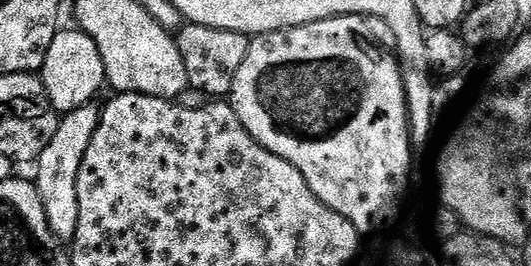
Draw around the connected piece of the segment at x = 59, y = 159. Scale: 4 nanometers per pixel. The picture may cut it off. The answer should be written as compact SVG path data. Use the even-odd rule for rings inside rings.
M88 104L69 111L59 119L57 132L45 144L45 148L33 163L35 175L33 181L37 192L41 196L41 204L45 208L45 216L53 236L59 239L60 243L70 243L75 237L77 226L77 172L81 166L81 160L85 154L85 148L89 146L89 140L99 123L100 107L95 104Z

